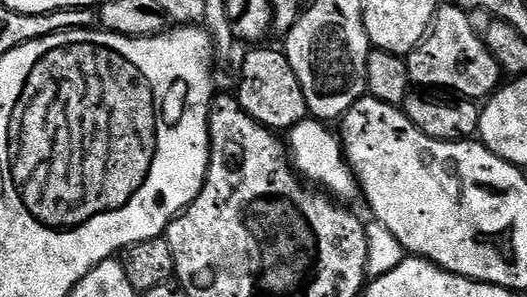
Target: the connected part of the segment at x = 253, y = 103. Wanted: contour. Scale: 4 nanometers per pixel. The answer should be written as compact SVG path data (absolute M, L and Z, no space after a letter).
M259 45L243 59L243 68L239 71L239 91L237 98L241 109L253 121L262 127L270 127L276 133L290 132L298 128L308 118L309 112L305 93L301 89L301 81L297 81L297 73L293 73L293 65L289 65L286 54L282 50L274 51L268 45Z

